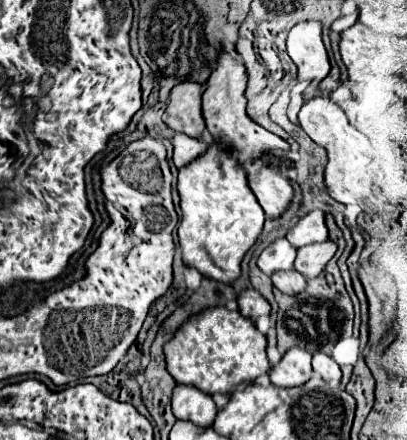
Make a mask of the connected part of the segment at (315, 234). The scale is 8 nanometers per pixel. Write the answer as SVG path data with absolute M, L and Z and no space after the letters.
M320 209L310 211L308 215L304 215L294 227L288 229L286 239L298 249L310 243L320 243L328 239L328 229L324 225L324 213Z

